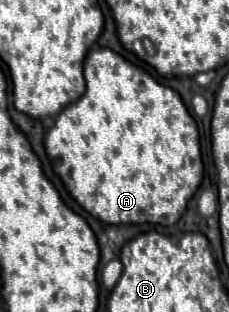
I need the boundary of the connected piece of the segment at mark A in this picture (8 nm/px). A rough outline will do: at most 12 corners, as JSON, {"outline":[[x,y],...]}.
{"outline":[[111,49],[45,135],[93,217],[173,225],[203,179],[181,95]]}

